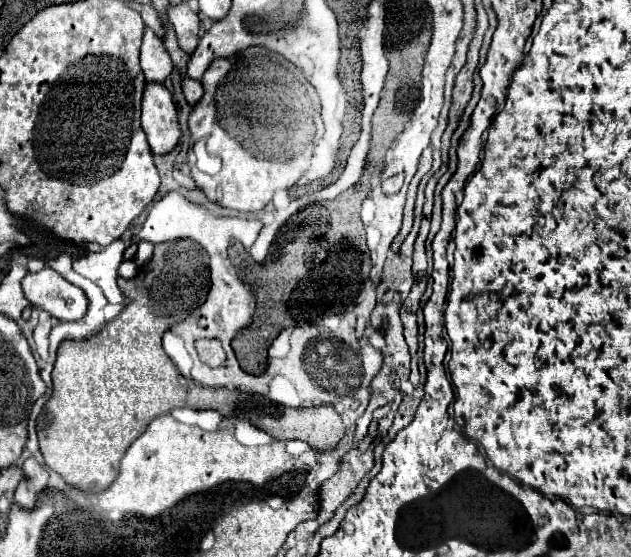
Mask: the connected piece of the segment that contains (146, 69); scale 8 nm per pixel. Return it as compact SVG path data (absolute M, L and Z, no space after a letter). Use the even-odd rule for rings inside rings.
M150 28L144 30L142 48L140 48L140 66L148 82L164 82L174 70L162 40Z

